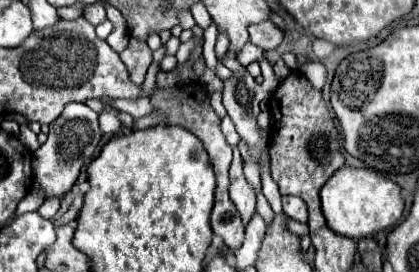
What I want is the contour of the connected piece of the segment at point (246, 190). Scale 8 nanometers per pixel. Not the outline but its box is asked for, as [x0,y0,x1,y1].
[229,148,255,224]

